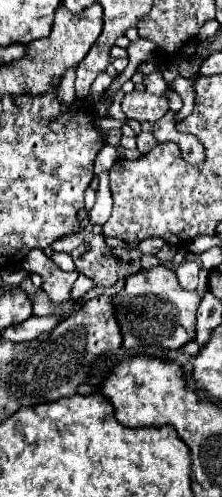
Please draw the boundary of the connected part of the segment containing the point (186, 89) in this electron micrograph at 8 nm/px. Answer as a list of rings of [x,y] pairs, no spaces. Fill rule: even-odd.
[[[180,76],[180,78],[174,80],[174,84],[172,84],[172,90],[176,90],[176,92],[182,96],[182,100],[184,100],[182,110],[176,114],[176,120],[178,120],[178,122],[180,122],[184,116],[188,116],[188,114],[192,112],[192,108],[194,108],[194,100],[196,100],[194,84],[196,84],[196,76],[194,76],[194,78],[184,78],[184,76]]]

